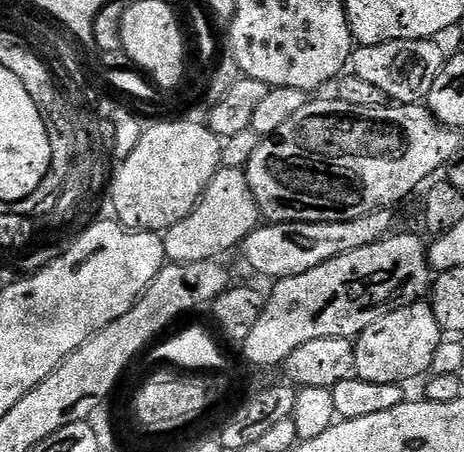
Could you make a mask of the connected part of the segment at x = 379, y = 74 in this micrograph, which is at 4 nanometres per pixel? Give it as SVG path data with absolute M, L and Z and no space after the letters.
M395 39L369 47L357 46L350 60L350 71L362 77L362 81L382 89L393 104L420 105L427 100L430 89L434 89L434 81L446 62L446 54L438 44L436 39Z

